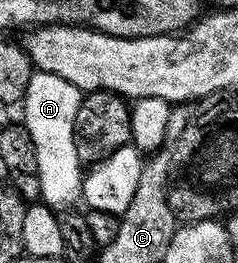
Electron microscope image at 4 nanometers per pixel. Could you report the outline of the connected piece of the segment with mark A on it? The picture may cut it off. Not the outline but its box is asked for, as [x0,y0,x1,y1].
[22,70,84,209]

